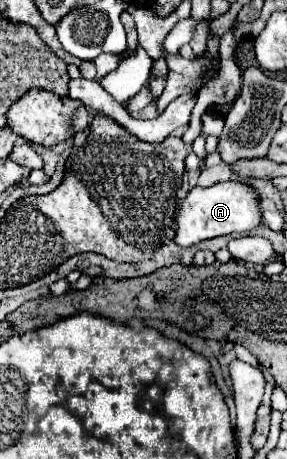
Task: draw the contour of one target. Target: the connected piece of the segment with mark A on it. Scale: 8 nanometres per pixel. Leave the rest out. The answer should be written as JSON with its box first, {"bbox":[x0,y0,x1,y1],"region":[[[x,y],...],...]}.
{"bbox":[174,182,262,248],"region":[[[218,182],[210,188],[194,186],[178,204],[178,214],[174,222],[174,242],[180,248],[194,246],[208,238],[218,238],[226,234],[242,234],[250,232],[262,222],[262,212],[258,208],[258,196],[254,188],[242,182]]]}

